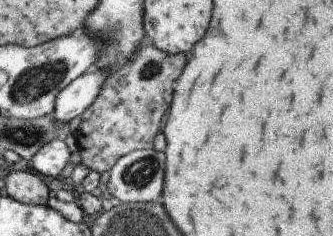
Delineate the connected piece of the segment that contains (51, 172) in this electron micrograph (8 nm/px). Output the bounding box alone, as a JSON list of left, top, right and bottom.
[31,140,71,178]

